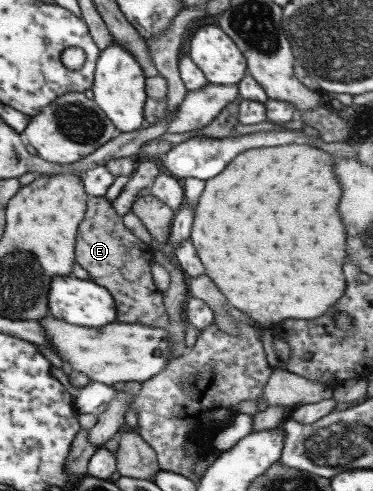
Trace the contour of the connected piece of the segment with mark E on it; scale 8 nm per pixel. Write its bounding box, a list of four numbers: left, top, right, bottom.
[74,196,169,328]

